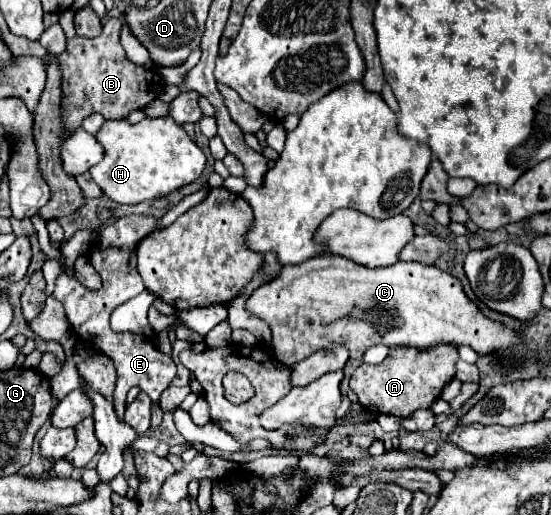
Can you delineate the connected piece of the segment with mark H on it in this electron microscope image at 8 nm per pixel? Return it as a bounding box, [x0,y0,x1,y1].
[90,117,206,203]

